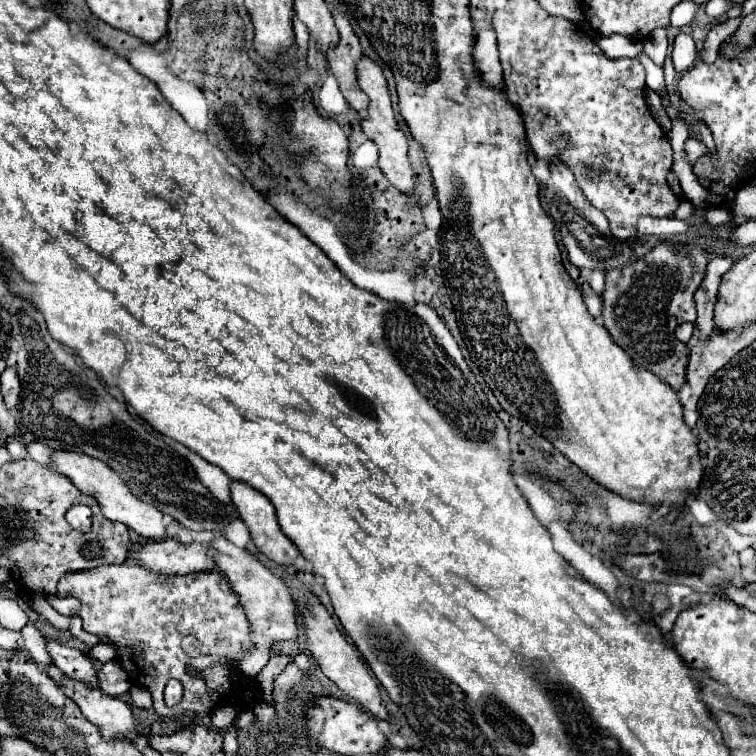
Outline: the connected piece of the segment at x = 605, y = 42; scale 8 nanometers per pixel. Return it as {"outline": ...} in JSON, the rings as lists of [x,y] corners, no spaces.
{"outline":[[[611,35],[611,37],[601,37],[599,41],[601,51],[611,57],[611,59],[619,59],[619,57],[639,57],[643,55],[643,43],[635,43],[633,39],[627,39],[623,35]]]}

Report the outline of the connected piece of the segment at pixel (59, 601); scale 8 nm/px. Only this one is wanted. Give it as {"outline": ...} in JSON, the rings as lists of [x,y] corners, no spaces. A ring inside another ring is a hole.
{"outline":[[[50,597],[48,602],[56,611],[65,616],[70,616],[73,612],[78,613],[81,607],[80,601],[74,597]]]}

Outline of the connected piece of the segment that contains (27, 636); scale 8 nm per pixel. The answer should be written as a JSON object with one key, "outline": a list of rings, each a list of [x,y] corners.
{"outline":[[[27,623],[23,629],[21,629],[21,637],[23,637],[23,645],[25,649],[31,653],[33,661],[37,663],[37,667],[41,671],[47,673],[47,667],[53,663],[51,655],[47,653],[47,647],[45,647],[45,637],[39,633],[39,629],[33,625],[33,623]]]}

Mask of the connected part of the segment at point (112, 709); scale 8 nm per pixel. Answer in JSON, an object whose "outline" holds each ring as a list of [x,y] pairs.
{"outline":[[[65,679],[61,685],[65,687],[67,697],[71,697],[79,705],[85,719],[99,727],[105,739],[135,739],[139,735],[131,707],[119,697],[109,697],[101,693],[101,689],[85,687],[75,679]]]}

